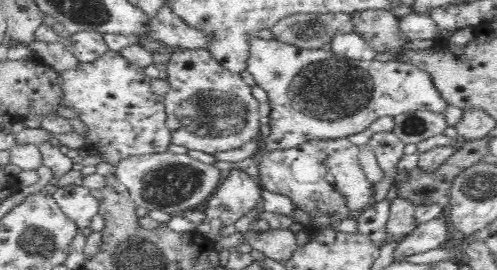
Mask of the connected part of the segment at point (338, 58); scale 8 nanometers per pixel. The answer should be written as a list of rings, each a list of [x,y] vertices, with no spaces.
[[[261,37],[252,39],[250,41],[250,46],[247,70],[252,74],[255,84],[267,92],[268,102],[271,108],[271,113],[269,114],[270,134],[267,137],[262,138],[262,150],[272,151],[277,149],[287,150],[288,148],[297,148],[297,146],[304,144],[304,142],[310,142],[310,140],[340,140],[342,138],[347,138],[352,134],[364,132],[364,130],[368,129],[369,126],[372,123],[375,123],[375,120],[378,120],[380,117],[395,117],[399,114],[416,112],[422,109],[434,113],[445,114],[446,108],[449,105],[442,99],[441,93],[439,93],[438,89],[434,86],[430,73],[426,72],[425,69],[419,69],[416,65],[407,61],[392,60],[380,62],[375,59],[371,61],[354,60],[342,55],[336,55],[332,50],[300,48],[299,46],[288,44],[287,42],[280,42],[278,39],[264,40]]]

